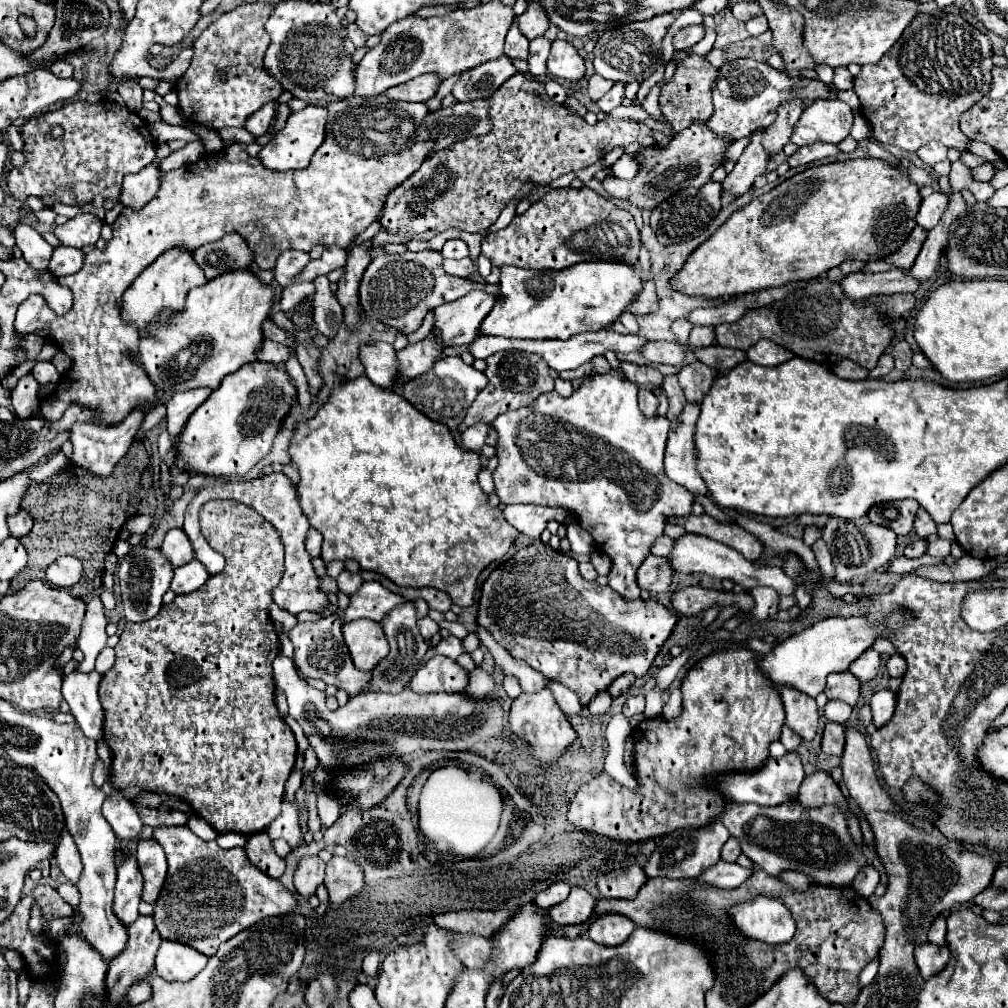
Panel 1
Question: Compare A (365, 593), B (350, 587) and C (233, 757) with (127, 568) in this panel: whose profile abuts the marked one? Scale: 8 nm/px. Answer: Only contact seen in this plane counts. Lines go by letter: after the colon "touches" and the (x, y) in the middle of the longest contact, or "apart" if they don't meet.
A: apart
B: apart
C: touches (147, 620)

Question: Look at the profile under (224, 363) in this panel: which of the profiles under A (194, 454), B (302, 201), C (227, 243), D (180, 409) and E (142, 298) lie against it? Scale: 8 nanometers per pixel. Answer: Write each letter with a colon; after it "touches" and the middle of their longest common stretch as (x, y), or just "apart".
A: touches (233, 372)
B: touches (143, 366)
C: touches (229, 271)
D: touches (190, 389)
E: touches (186, 297)

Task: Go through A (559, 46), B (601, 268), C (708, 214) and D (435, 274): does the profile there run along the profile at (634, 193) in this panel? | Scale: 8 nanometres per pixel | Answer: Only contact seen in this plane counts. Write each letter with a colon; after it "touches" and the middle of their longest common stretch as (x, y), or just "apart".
A: apart
B: apart
C: touches (678, 191)
D: apart

